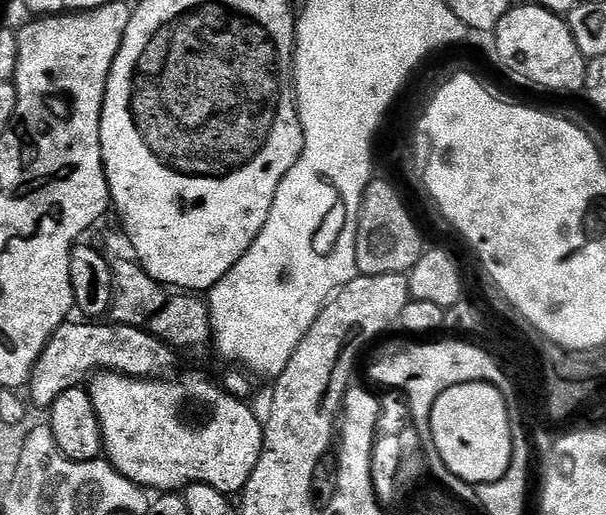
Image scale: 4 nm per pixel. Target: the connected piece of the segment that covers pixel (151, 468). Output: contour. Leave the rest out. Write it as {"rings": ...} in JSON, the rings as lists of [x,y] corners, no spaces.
{"rings":[[[100,373],[91,380],[94,413],[98,413],[104,438],[103,454],[122,477],[156,493],[176,493],[190,483],[210,485],[229,497],[243,492],[262,453],[264,423],[261,416],[259,419],[245,400],[229,395],[223,386],[216,384],[215,387],[200,375],[176,378],[131,379],[129,375]]]}

